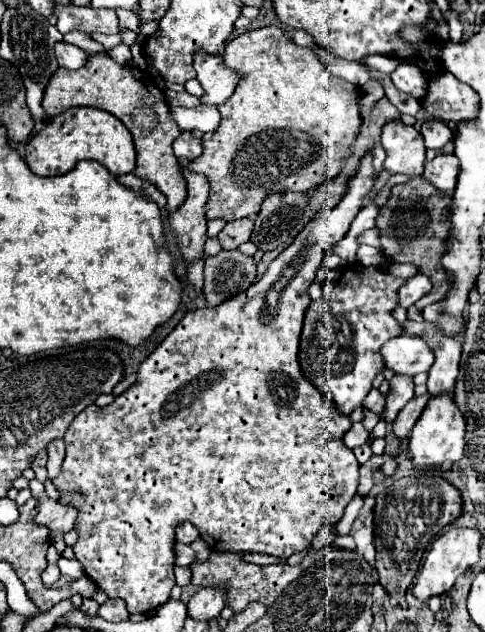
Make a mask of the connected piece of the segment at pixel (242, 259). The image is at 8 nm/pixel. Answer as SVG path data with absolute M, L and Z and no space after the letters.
M238 249L232 251L220 251L218 255L206 257L204 265L204 297L210 305L220 305L226 299L246 291L256 281L256 261Z

